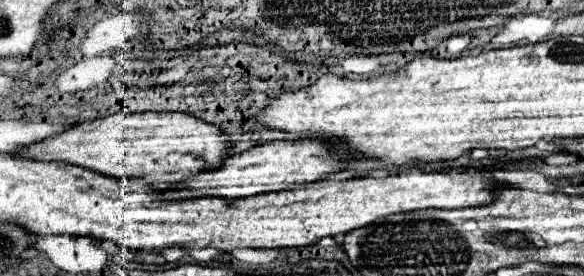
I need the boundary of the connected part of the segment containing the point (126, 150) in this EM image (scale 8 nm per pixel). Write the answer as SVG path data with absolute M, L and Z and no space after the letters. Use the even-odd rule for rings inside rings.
M122 109L114 115L90 119L64 133L30 143L16 155L24 155L34 161L64 161L124 181L136 177L172 183L202 173L204 169L216 169L216 165L226 159L226 149L230 149L226 135L218 127L192 115L154 111L132 113Z

